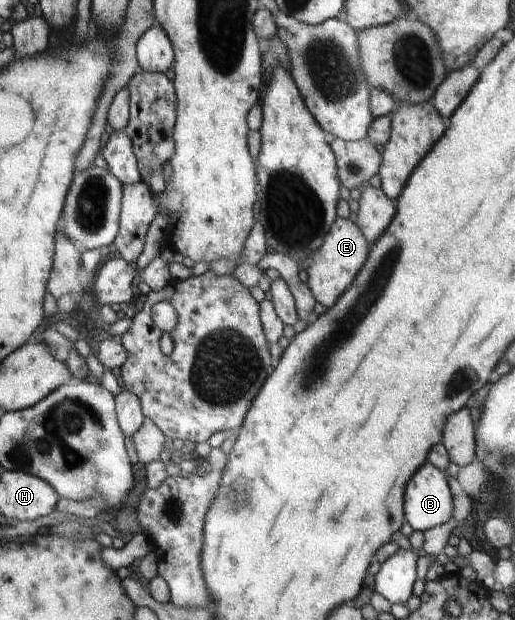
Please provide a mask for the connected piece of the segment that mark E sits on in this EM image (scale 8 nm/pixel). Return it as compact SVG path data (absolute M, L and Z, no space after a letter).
M338 217L324 239L324 245L315 254L309 255L309 258L303 259L299 263L301 268L306 268L308 273L307 287L309 287L315 301L327 309L335 306L341 294L355 281L357 273L365 265L368 253L367 237L360 230L360 226L349 218Z

